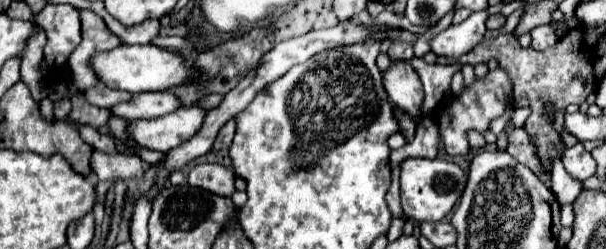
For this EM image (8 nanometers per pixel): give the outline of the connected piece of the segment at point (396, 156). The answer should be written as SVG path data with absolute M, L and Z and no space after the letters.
M425 116L419 123L414 140L401 148L391 151L391 168L398 166L409 157L434 159L438 154L438 126L430 116Z

